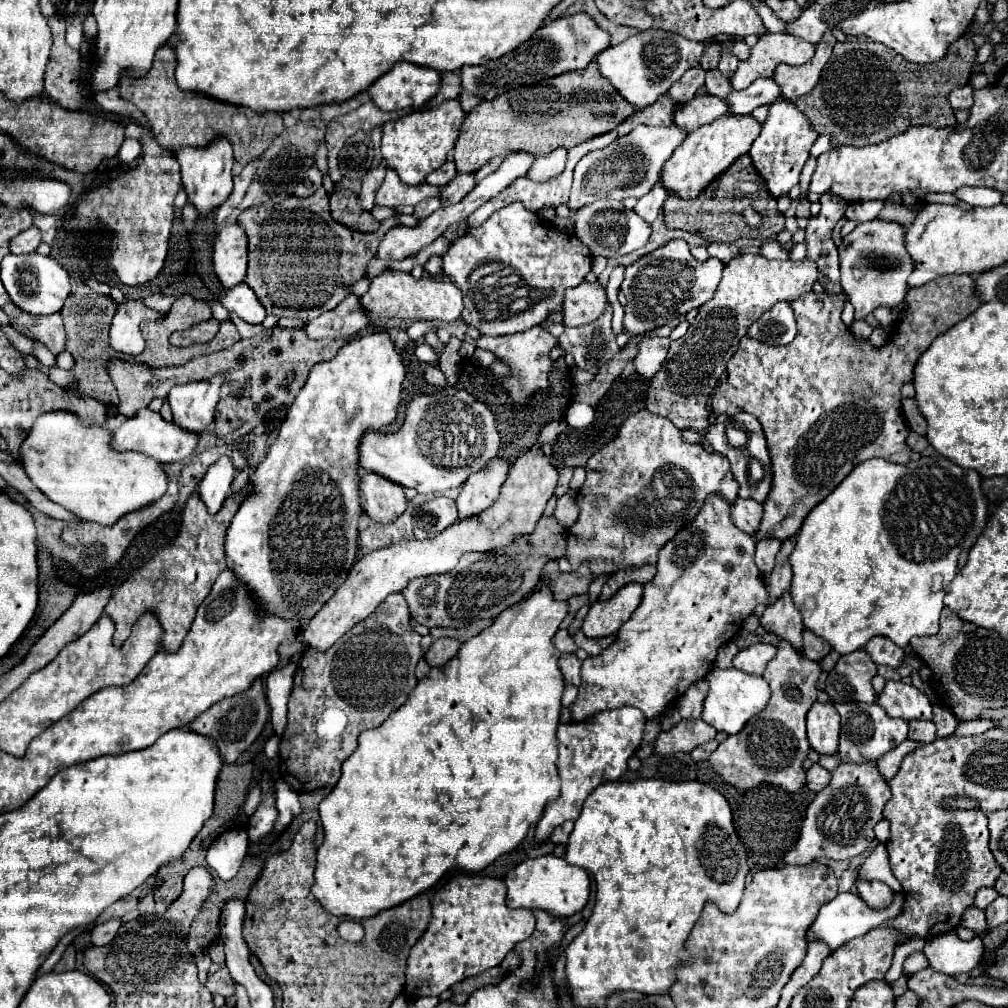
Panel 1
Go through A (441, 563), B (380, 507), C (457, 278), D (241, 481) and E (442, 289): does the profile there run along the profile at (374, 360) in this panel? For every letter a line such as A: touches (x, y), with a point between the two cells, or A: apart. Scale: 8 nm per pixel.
A: touches (332, 596)
B: touches (360, 493)
C: apart
D: touches (249, 477)
E: touches (377, 331)

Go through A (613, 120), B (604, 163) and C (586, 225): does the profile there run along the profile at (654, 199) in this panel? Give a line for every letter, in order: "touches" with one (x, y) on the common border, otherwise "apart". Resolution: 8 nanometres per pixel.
A: apart
B: touches (650, 190)
C: touches (641, 216)

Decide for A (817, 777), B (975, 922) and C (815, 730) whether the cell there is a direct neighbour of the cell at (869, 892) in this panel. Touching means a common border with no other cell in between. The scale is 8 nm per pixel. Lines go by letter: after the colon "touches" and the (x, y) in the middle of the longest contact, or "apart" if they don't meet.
A: apart
B: apart
C: apart

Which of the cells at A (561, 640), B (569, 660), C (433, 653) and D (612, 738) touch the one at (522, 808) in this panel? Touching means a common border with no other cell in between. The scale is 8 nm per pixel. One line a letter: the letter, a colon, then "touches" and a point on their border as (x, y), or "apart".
A: touches (552, 643)
B: touches (559, 669)
C: touches (450, 658)
D: touches (557, 773)

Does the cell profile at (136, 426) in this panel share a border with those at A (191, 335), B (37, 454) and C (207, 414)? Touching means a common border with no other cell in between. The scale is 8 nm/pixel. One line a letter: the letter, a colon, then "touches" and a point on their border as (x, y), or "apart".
A: apart
B: touches (131, 450)
C: touches (185, 430)

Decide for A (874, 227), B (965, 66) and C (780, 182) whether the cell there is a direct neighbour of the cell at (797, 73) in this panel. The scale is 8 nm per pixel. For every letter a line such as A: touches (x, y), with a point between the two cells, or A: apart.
A: apart
B: touches (820, 75)
C: touches (787, 100)

